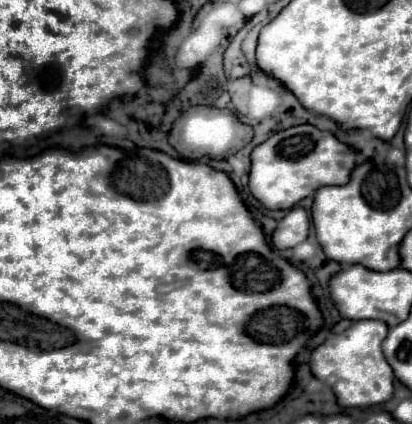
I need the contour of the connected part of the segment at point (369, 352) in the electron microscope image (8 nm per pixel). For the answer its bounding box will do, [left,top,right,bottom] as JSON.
[311,321,395,407]

